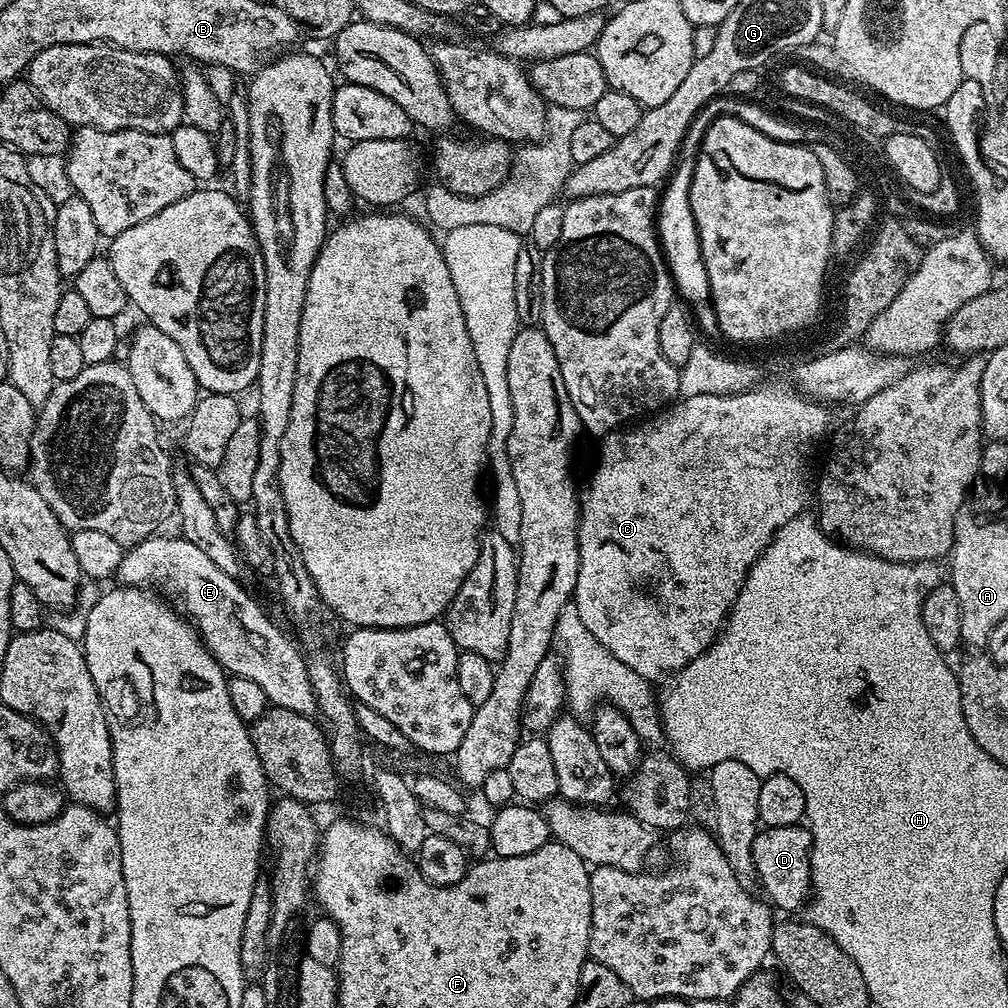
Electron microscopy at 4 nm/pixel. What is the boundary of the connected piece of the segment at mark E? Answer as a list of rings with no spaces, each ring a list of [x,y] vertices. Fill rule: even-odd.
[[[164,535],[151,536],[150,539],[143,540],[142,543],[127,549],[121,558],[121,565],[116,570],[115,579],[121,585],[130,588],[144,588],[152,586],[148,584],[154,583],[155,580],[169,580],[176,587],[177,594],[180,595],[181,605],[179,604],[179,607],[182,609],[183,615],[196,629],[200,640],[208,647],[209,654],[216,657],[225,673],[250,678],[252,681],[258,682],[258,686],[262,686],[262,690],[266,690],[269,705],[294,710],[303,716],[312,716],[317,711],[316,695],[314,686],[310,686],[310,674],[305,653],[300,653],[284,637],[283,630],[260,609],[259,602],[243,588],[245,585],[241,581],[230,578],[230,574],[218,570],[218,566],[214,566],[214,562],[210,562],[210,558],[206,558],[206,554],[202,554],[202,550],[198,550],[198,546],[194,546],[194,542],[185,540],[179,535],[176,535],[177,537]]]

